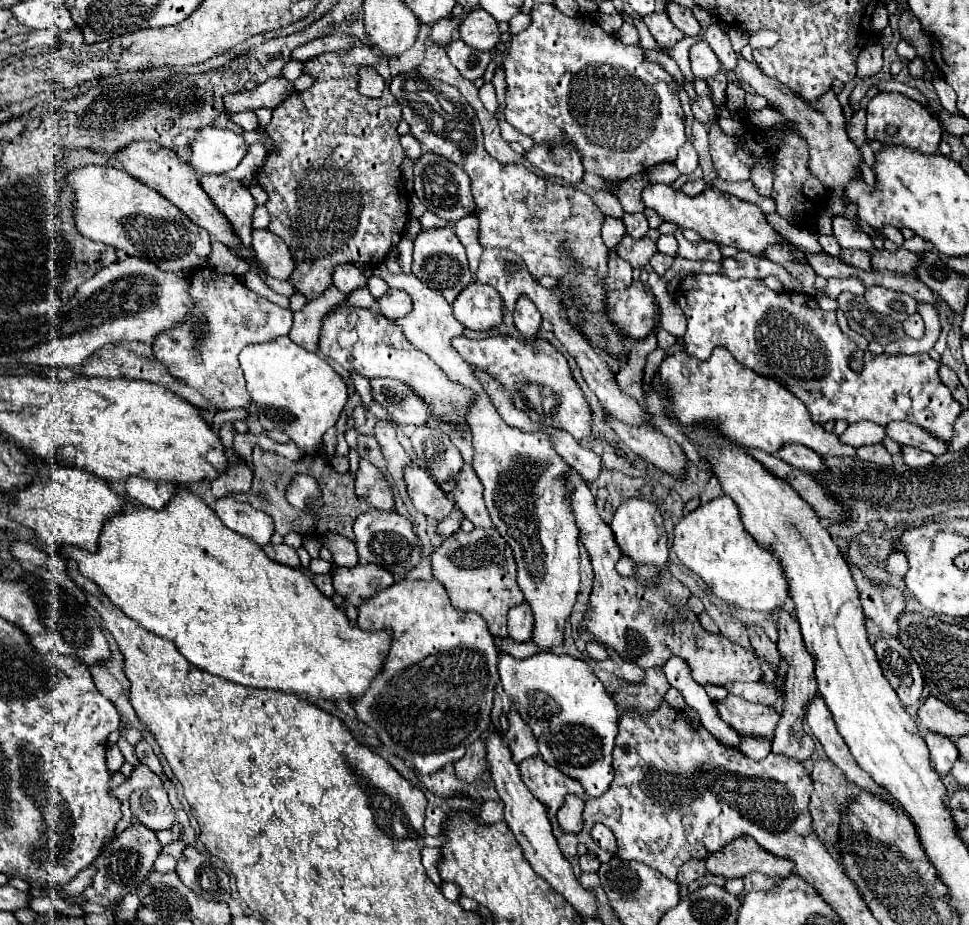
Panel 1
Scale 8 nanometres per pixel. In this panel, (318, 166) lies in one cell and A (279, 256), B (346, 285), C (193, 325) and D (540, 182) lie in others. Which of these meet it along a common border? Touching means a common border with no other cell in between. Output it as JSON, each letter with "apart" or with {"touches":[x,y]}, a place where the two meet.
{"A":{"touches":[289,248]},"B":{"touches":[334,269]},"C":{"touches":[303,295]},"D":{"touches":[395,98]}}

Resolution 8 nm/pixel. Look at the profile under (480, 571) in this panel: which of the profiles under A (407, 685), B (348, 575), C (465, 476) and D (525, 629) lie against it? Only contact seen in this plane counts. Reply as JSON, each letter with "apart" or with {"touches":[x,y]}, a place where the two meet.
{"A":{"touches":[463,609]},"B":"apart","C":{"touches":[484,527]},"D":{"touches":[507,616]}}

